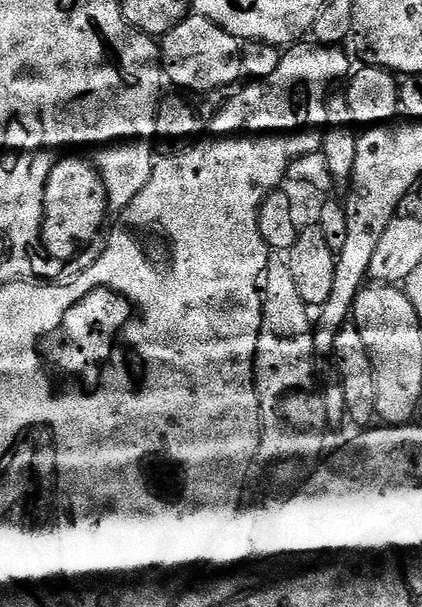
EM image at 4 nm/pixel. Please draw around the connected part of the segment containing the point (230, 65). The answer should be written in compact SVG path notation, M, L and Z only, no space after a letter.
M189 14L181 24L171 28L162 37L158 47L167 83L185 88L180 89L185 93L228 90L236 79L241 79L244 70L241 41L205 16Z

